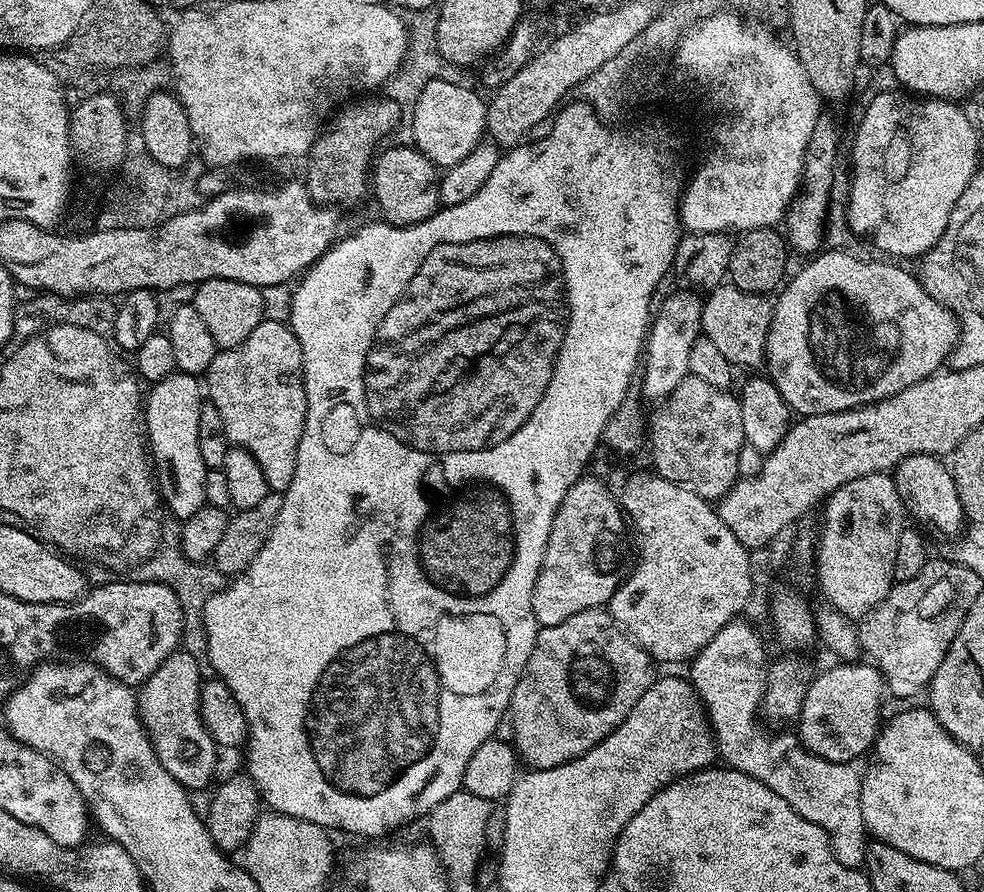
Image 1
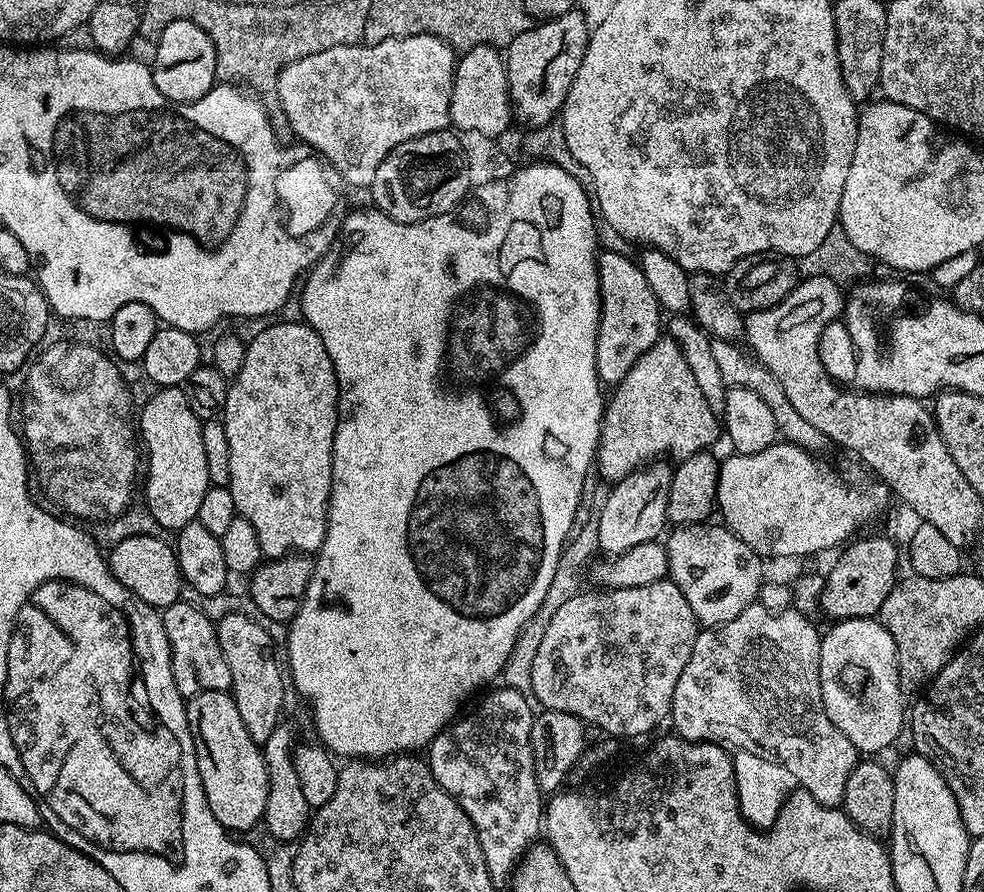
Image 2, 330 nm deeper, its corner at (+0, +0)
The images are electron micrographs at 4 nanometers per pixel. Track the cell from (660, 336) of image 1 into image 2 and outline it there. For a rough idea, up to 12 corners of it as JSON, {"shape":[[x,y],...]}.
{"shape":[[645,464],[607,489],[598,548],[620,556],[665,531],[673,471]]}

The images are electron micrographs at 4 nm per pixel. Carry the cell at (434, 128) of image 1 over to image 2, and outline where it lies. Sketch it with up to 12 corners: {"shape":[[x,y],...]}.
{"shape":[[499,47],[457,59],[450,124],[495,138],[513,127]]}

